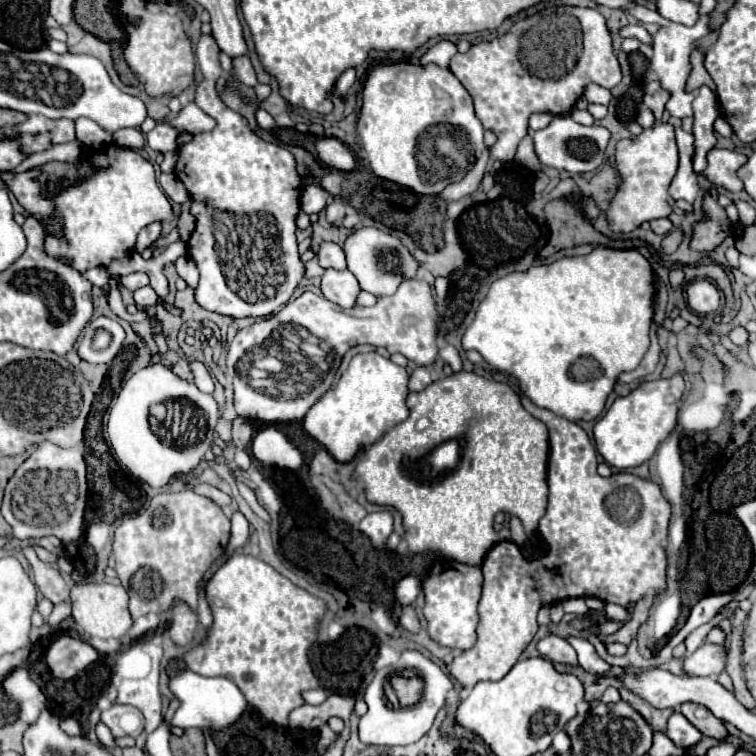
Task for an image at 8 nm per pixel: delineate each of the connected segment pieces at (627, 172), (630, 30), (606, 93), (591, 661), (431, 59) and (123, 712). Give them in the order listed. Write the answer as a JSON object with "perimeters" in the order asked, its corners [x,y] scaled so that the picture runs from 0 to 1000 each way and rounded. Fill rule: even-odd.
{"perimeters":[[[[865,164],[849,177],[820,185],[815,190],[815,228],[820,230],[820,246],[815,262],[802,278],[802,291],[810,307],[836,307],[852,294],[868,288],[884,288],[889,283],[889,262],[884,246],[897,222],[897,198],[889,164]]],[[[831,32],[831,34],[820,37],[817,45],[820,45],[823,50],[841,50],[844,56],[862,61],[862,45],[860,45],[852,34],[847,34],[847,32]]],[[[788,111],[775,114],[772,127],[775,127],[778,135],[788,135],[788,138],[804,138],[804,135],[810,132],[807,119],[802,119],[802,116],[796,116],[796,114],[788,114]]],[[[751,844],[751,849],[765,862],[765,876],[775,889],[794,894],[794,892],[802,892],[807,886],[807,881],[788,865],[786,854],[778,847],[772,847],[772,844]]],[[[582,53],[556,77],[556,85],[558,87],[579,85],[582,90],[593,90],[593,82],[598,79],[598,74],[601,74],[601,58],[593,56],[593,53]]],[[[148,931],[135,942],[135,955],[148,966],[151,974],[185,974],[190,963],[190,947],[177,934]]]]}

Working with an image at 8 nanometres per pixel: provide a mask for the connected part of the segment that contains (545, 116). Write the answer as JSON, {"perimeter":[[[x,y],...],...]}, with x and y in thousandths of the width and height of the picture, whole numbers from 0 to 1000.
{"perimeter":[[[717,148],[717,151],[704,151],[701,153],[701,172],[714,172],[714,169],[722,169],[730,159],[730,151],[725,148]]]}

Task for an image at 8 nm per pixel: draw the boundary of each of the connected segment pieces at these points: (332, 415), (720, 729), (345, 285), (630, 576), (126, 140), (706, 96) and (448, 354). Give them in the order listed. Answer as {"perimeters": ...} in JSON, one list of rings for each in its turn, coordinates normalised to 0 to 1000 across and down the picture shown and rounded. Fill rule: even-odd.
{"perimeters":[[[[500,466],[471,468],[444,513],[437,513],[402,550],[402,566],[447,611],[463,611],[474,595],[489,590],[521,561],[540,553],[540,492]]],[[[905,929],[899,934],[899,942],[931,971],[931,974],[939,974],[939,976],[947,976],[947,979],[960,979],[963,974],[963,966],[958,960],[958,955],[952,950],[947,950],[934,934],[926,934],[926,931],[918,931],[918,929]]],[[[431,357],[426,365],[426,389],[452,407],[466,407],[476,378],[463,357]]],[[[688,521],[688,529],[728,571],[725,675],[712,696],[712,706],[722,725],[696,738],[680,717],[661,717],[640,738],[632,849],[603,868],[593,884],[614,910],[627,910],[635,899],[661,899],[672,892],[706,844],[712,833],[709,812],[720,796],[730,799],[746,791],[788,788],[799,796],[831,802],[857,783],[876,783],[881,778],[878,720],[886,667],[876,656],[873,643],[839,627],[810,627],[807,632],[796,632],[788,622],[788,593],[762,558],[712,540],[696,521]],[[823,646],[836,646],[847,656],[844,688],[833,693],[817,690],[804,677],[804,656]]],[[[164,169],[164,172],[156,172],[156,175],[151,177],[151,185],[153,185],[156,193],[171,197],[185,197],[193,188],[190,177],[188,177],[183,169]]],[[[926,114],[918,130],[918,180],[921,180],[921,198],[918,198],[918,225],[929,228],[934,222],[931,204],[944,196],[947,177],[944,161],[950,156],[947,146],[947,124],[937,114]]],[[[590,458],[590,460],[582,460],[582,474],[587,476],[587,479],[593,479],[595,484],[598,484],[598,489],[601,492],[611,492],[614,487],[611,487],[611,476],[608,476],[608,468],[606,468],[606,463],[601,460],[601,458]]]]}

